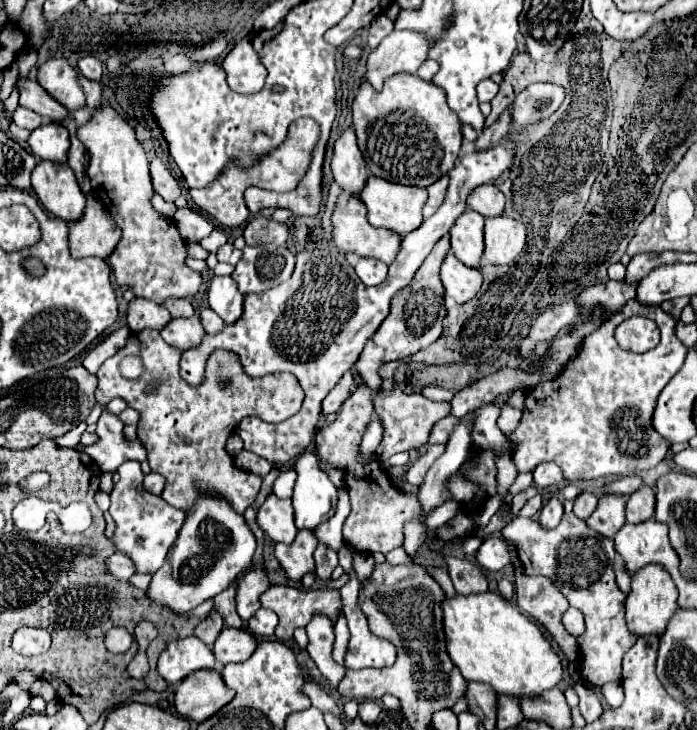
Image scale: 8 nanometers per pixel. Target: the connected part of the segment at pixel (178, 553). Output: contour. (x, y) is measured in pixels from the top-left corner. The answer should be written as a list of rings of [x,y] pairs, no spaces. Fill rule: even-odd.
[[[202,494],[196,498],[196,504],[186,510],[178,538],[172,544],[164,566],[154,574],[148,596],[174,612],[188,612],[226,590],[240,572],[252,564],[254,550],[256,538],[244,516],[238,514],[228,500],[216,494]]]

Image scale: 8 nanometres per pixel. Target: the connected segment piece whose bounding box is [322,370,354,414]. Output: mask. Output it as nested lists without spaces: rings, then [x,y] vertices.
[[[348,370],[342,380],[336,384],[336,388],[328,394],[328,398],[322,402],[322,412],[330,414],[330,412],[338,412],[338,408],[342,406],[342,402],[346,400],[348,392],[354,388],[354,380],[352,380],[354,370]]]

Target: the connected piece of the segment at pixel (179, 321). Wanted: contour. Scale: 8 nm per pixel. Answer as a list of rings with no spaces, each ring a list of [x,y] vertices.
[[[190,316],[190,318],[172,318],[162,330],[162,338],[180,350],[188,350],[194,344],[200,344],[204,336],[204,328],[200,324],[200,316]]]

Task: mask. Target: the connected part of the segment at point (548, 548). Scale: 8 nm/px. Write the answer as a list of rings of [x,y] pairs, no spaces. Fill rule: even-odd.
[[[564,514],[562,522],[552,530],[542,528],[536,520],[518,516],[502,530],[502,536],[516,546],[528,576],[546,576],[552,582],[560,582],[558,588],[568,598],[570,606],[584,612],[586,630],[576,638],[582,650],[580,653],[584,654],[584,676],[582,667],[580,669],[582,680],[596,688],[604,686],[606,682],[620,682],[622,658],[634,646],[638,636],[626,626],[626,594],[614,582],[616,550],[612,538],[600,536],[574,514]]]

